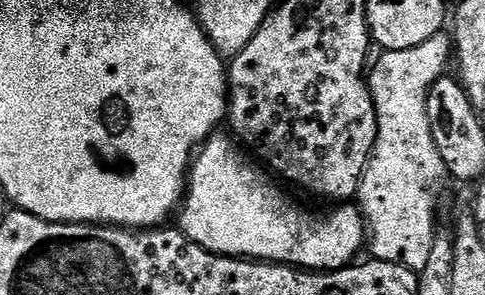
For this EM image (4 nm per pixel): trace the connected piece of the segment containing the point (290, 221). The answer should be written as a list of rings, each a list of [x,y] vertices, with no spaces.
[[[213,134],[199,148],[190,167],[186,194],[178,211],[178,227],[187,239],[202,245],[207,251],[213,251],[215,255],[234,255],[265,263],[283,263],[306,271],[337,271],[349,266],[357,258],[355,255],[360,250],[365,250],[366,224],[359,206],[340,205],[337,206],[340,207],[337,211],[320,216],[312,211],[303,211],[272,184],[273,176],[263,166],[253,162],[227,134],[220,134]]]

